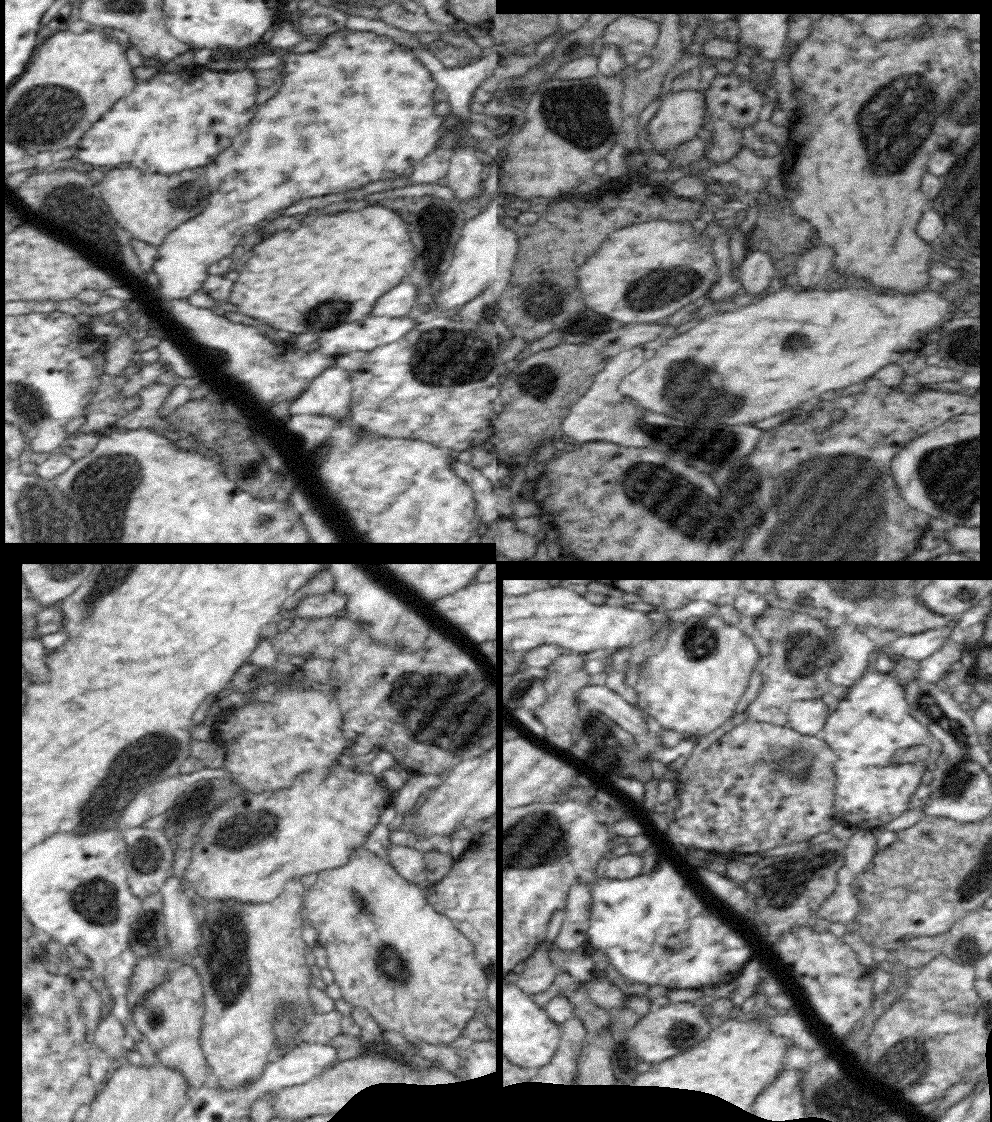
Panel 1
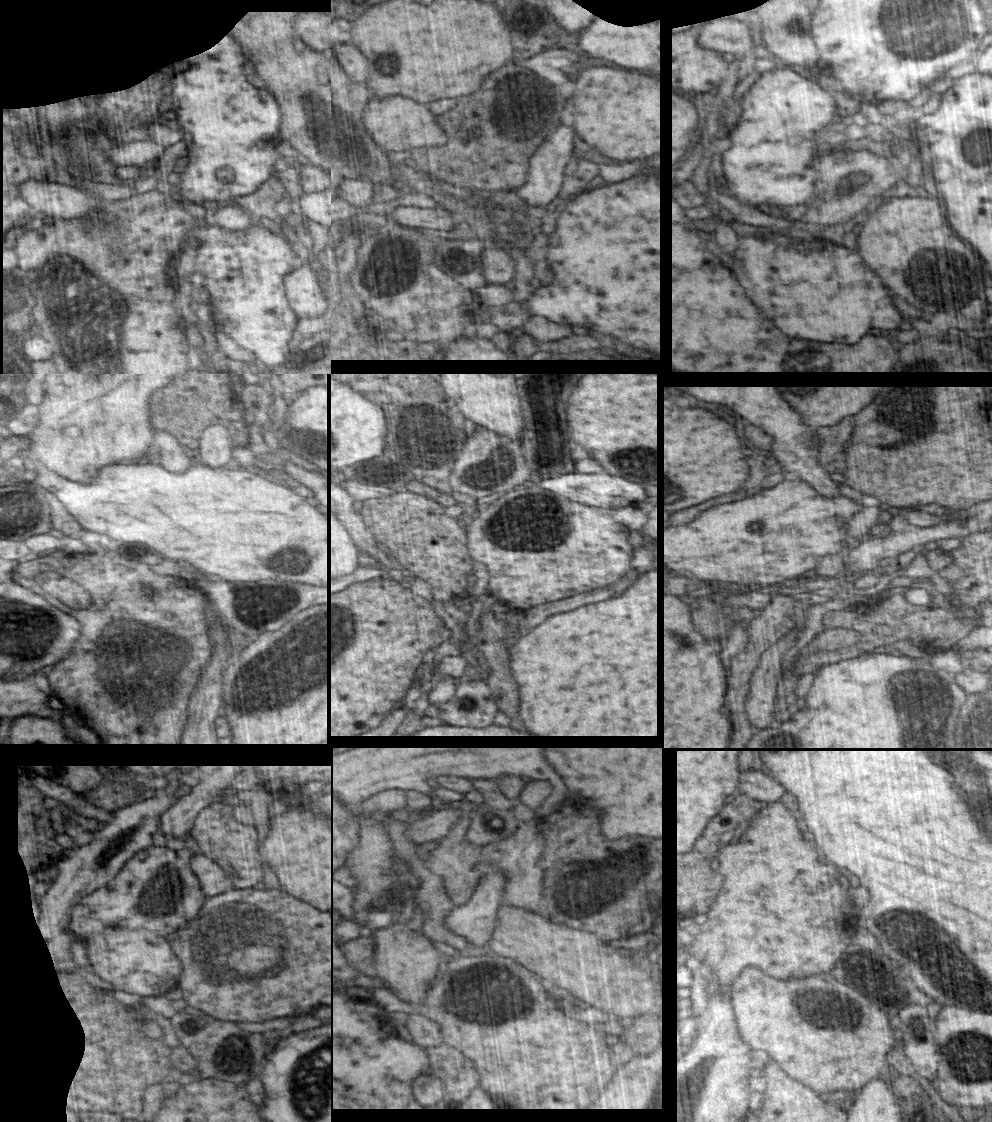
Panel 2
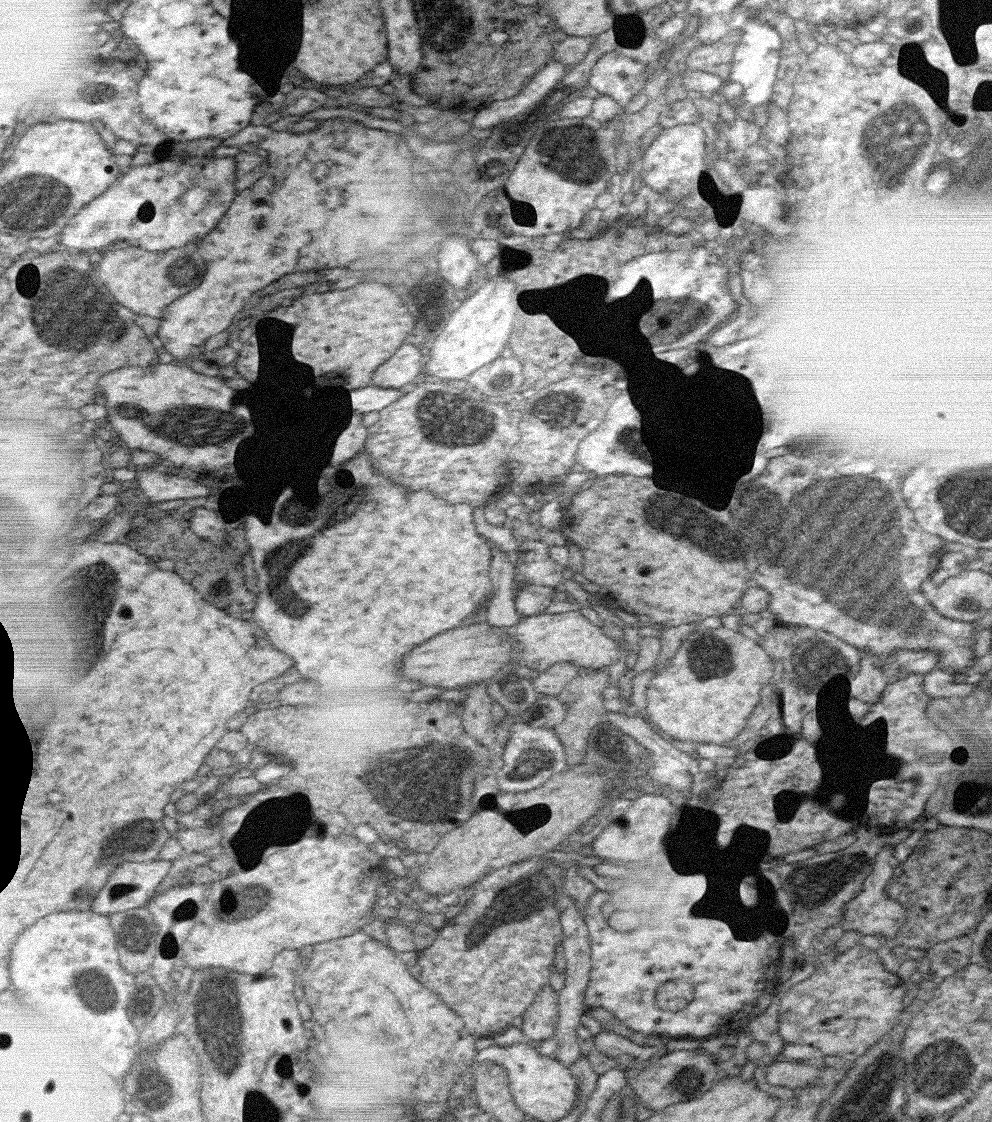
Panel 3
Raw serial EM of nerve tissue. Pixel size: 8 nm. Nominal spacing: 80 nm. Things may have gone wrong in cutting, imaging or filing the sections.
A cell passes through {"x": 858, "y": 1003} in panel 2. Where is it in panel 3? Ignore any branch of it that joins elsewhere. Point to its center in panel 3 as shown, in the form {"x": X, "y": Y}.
{"x": 316, "y": 889}

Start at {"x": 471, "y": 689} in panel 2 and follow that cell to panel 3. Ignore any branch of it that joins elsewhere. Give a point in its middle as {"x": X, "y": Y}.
{"x": 533, "y": 600}

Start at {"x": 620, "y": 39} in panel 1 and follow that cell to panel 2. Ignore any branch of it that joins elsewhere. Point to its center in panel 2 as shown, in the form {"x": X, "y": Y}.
{"x": 326, "y": 208}

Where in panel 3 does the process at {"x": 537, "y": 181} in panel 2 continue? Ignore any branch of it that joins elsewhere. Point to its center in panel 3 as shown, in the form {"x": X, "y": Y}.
{"x": 404, "y": 54}

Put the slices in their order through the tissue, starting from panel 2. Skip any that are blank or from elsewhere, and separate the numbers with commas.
2, 1, 3

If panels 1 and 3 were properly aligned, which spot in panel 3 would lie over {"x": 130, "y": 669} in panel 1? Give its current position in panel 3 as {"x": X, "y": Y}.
{"x": 104, "y": 756}

